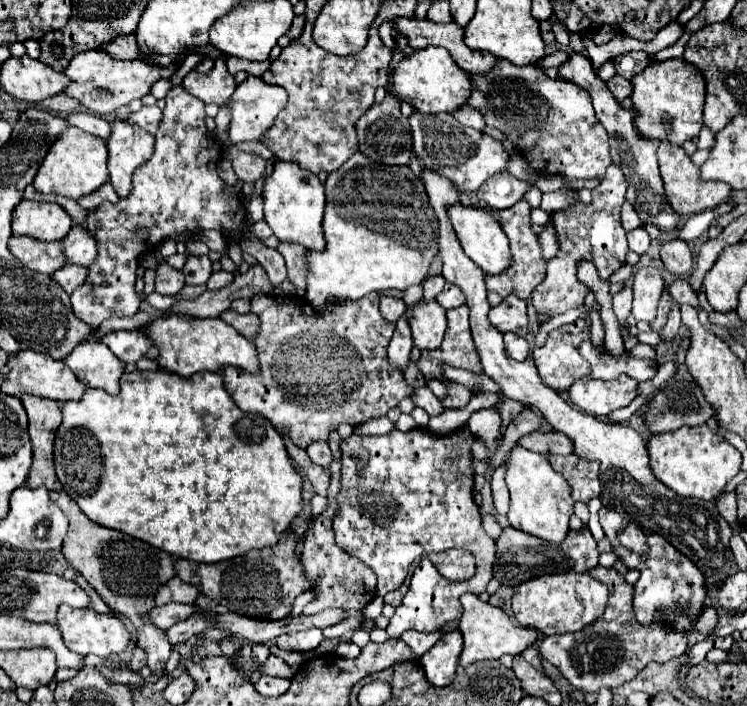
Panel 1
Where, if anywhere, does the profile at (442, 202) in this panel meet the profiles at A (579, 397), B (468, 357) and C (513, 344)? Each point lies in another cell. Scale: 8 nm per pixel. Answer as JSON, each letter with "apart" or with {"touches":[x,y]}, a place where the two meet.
{"A":{"touches":[587,413]},"B":{"touches":[473,338]},"C":{"touches":[507,352]}}

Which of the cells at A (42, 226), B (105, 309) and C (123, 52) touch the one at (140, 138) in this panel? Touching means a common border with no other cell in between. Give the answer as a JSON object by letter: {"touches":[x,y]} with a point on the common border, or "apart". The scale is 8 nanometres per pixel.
{"A":"apart","B":{"touches":[139,167]},"C":"apart"}

